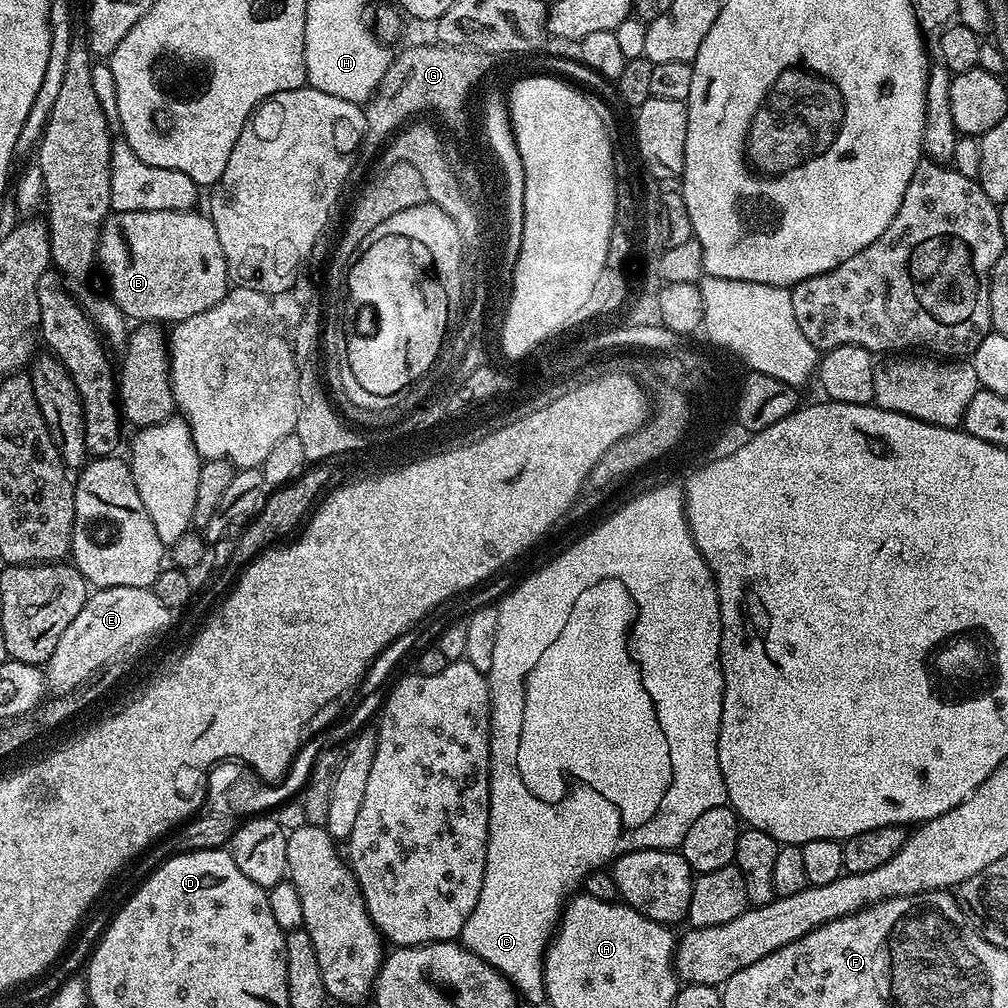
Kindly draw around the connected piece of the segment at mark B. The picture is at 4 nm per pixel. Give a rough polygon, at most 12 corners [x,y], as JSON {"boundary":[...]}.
{"boundary":[[200,210],[113,211],[96,258],[132,322],[175,326],[230,290]]}

